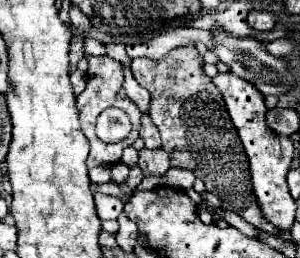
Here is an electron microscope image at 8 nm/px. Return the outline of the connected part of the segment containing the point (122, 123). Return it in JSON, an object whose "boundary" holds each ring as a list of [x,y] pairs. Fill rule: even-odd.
{"boundary":[[[107,107],[97,119],[97,137],[101,141],[115,143],[119,141],[117,137],[125,137],[129,129],[131,129],[129,117],[121,109],[115,109],[115,107]]]}

